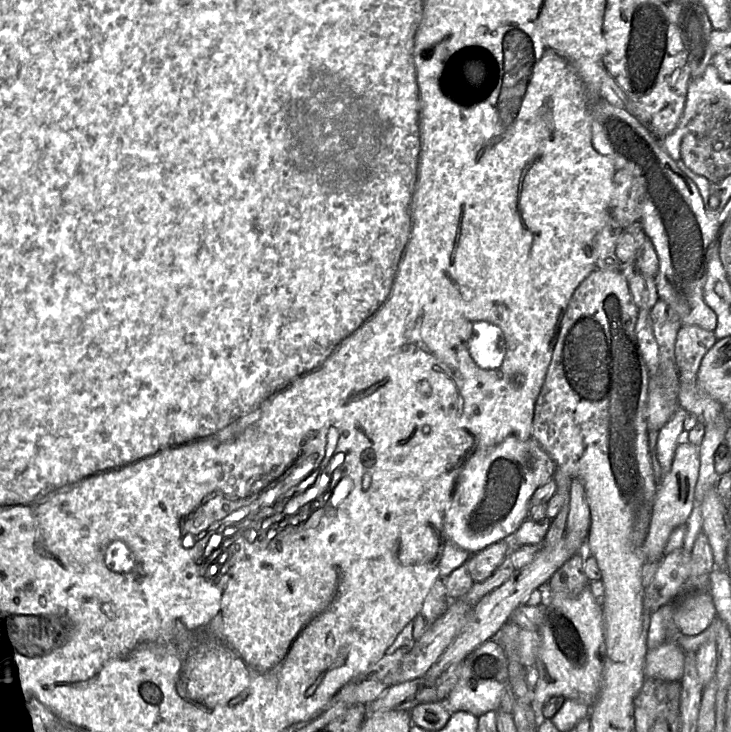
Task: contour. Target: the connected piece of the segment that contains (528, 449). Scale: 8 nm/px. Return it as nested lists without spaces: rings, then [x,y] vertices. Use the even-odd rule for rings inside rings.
[[[507,437],[487,450],[478,450],[463,464],[450,504],[444,513],[446,541],[475,554],[487,546],[509,539],[529,517],[529,500],[550,479],[556,464],[534,440]]]

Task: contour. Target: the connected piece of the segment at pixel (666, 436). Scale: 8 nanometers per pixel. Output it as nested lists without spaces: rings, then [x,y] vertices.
[[[679,407],[672,418],[659,431],[656,454],[662,477],[670,471],[675,449],[685,436],[683,423],[687,414],[688,412],[685,409]]]

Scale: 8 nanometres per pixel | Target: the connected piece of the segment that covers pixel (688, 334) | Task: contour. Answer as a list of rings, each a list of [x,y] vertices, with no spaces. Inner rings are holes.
[[[682,325],[675,344],[676,365],[681,383],[696,383],[703,357],[715,344],[713,331],[697,325]]]

